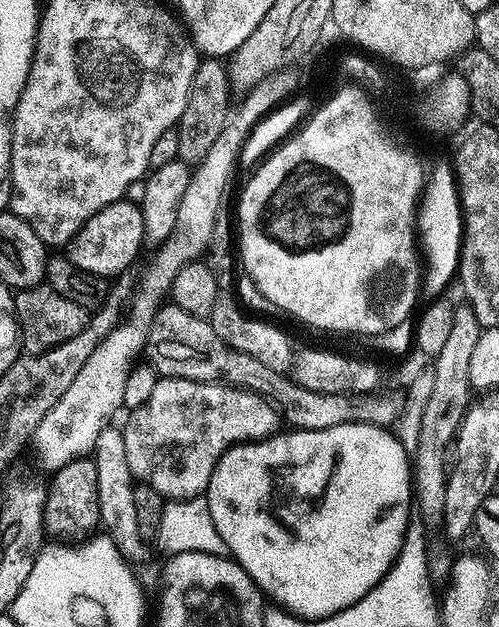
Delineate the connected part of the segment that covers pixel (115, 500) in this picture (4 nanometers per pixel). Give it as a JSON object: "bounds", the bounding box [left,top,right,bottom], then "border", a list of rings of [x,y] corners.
{"bounds":[94,425,149,564],"border":[[[109,425],[98,433],[94,452],[98,469],[98,505],[100,522],[108,538],[113,539],[116,548],[129,564],[140,563],[148,555],[149,544],[138,533],[138,512],[134,509],[134,476],[130,461],[126,461],[126,441],[119,426]]]}

